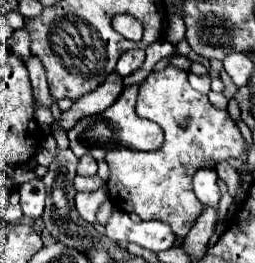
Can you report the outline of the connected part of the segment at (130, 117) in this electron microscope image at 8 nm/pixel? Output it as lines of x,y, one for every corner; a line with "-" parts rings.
133,84
127,86
123,90
123,94
117,98
117,102
113,106
109,106
105,112
95,114
95,116
87,116
83,120
77,122
77,126
73,126
67,136
71,140
71,150
81,158
85,154
93,156
95,160
103,160
105,154
121,144
137,148
137,150
157,150
163,142
163,130
159,124
143,120
135,114
135,102
137,102
137,92
139,92
141,84

